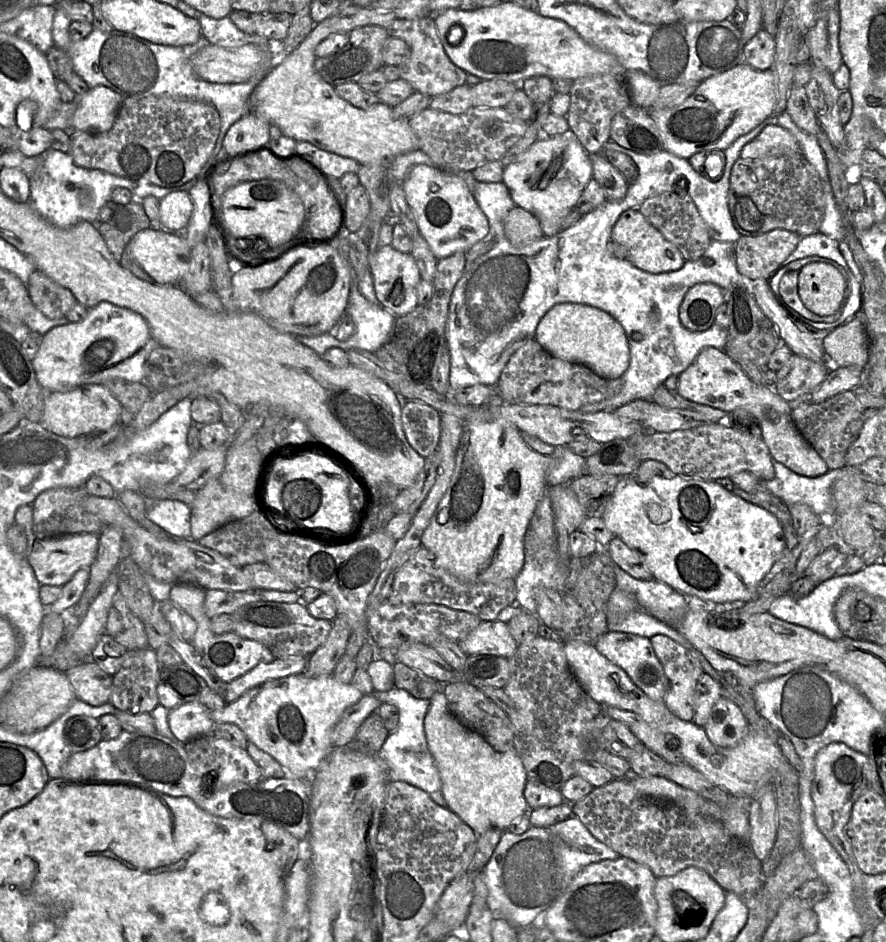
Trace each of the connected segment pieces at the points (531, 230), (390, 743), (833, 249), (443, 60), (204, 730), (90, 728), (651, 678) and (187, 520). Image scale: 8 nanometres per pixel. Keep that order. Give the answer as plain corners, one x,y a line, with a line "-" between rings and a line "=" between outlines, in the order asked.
517,205
508,212
503,228
507,240
516,247
522,247
544,237
539,219
=
392,688
383,692
373,692
381,703
396,706
400,714
399,727
395,733
389,734
378,756
388,768
390,781
404,781
426,792
439,805
439,795
442,794
441,780
434,758
427,745
424,719
430,707
429,699
417,699
409,692
=
817,232
802,237
796,249
780,264
779,267
808,256
821,256
836,261
840,267
847,267
851,270
844,256
840,252
840,241
830,238
827,235
=
433,16
421,19
396,19
386,28
391,37
403,40
411,49
410,57
401,64
400,79
407,81
414,91
433,98
466,84
467,73
454,65
441,44
=
189,702
170,710
168,724
176,740
186,743
212,733
215,722
210,714
201,702
=
89,716
70,718
65,724
63,734
71,753
87,750
102,740
98,719
=
609,631
602,635
593,646
610,662
622,668
634,684
649,698
657,702
664,702
666,676
649,638
630,633
=
160,499
152,502
146,518
172,538
191,539
191,508
180,500

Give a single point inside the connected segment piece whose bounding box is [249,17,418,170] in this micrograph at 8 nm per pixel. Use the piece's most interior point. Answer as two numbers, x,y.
293,96

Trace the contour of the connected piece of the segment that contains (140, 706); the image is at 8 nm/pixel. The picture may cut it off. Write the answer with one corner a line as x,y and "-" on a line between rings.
147,647
127,650
119,670
113,676
109,703
119,710
133,715
150,713
159,705
157,695
159,678
160,667
154,649

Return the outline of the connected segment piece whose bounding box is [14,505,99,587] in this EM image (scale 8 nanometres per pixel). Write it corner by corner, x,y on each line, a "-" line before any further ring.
32,505
19,507
16,511
14,523
20,526
25,532
28,542
26,560
32,567
40,585
62,587
78,570
90,568
96,558
99,545
99,534
80,533
65,534
47,539
36,538
32,532

